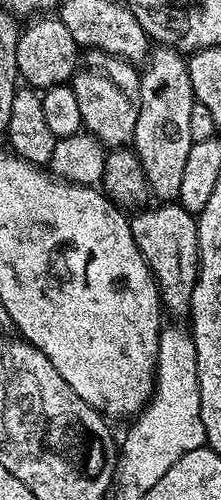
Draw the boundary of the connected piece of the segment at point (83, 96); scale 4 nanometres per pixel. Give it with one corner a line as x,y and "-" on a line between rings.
100,49
86,50
80,56
69,84
77,95
83,129
107,147
127,147
134,142
141,87
140,70
132,62
109,55

